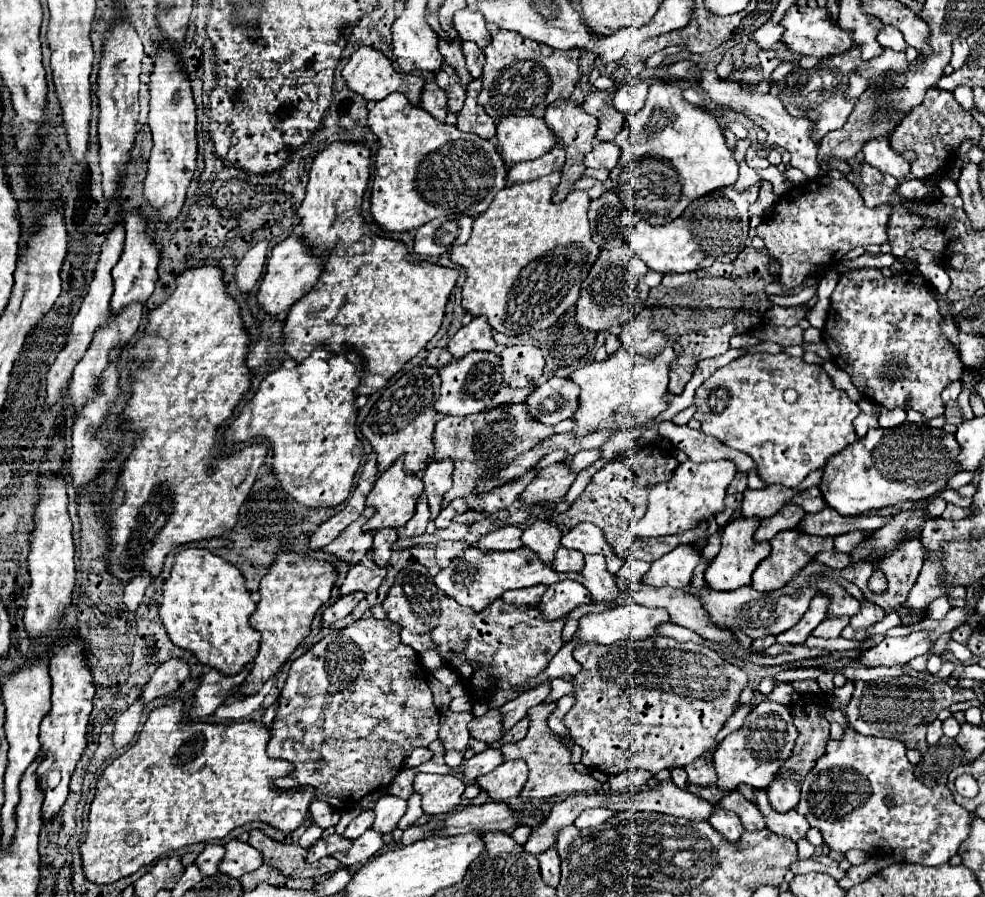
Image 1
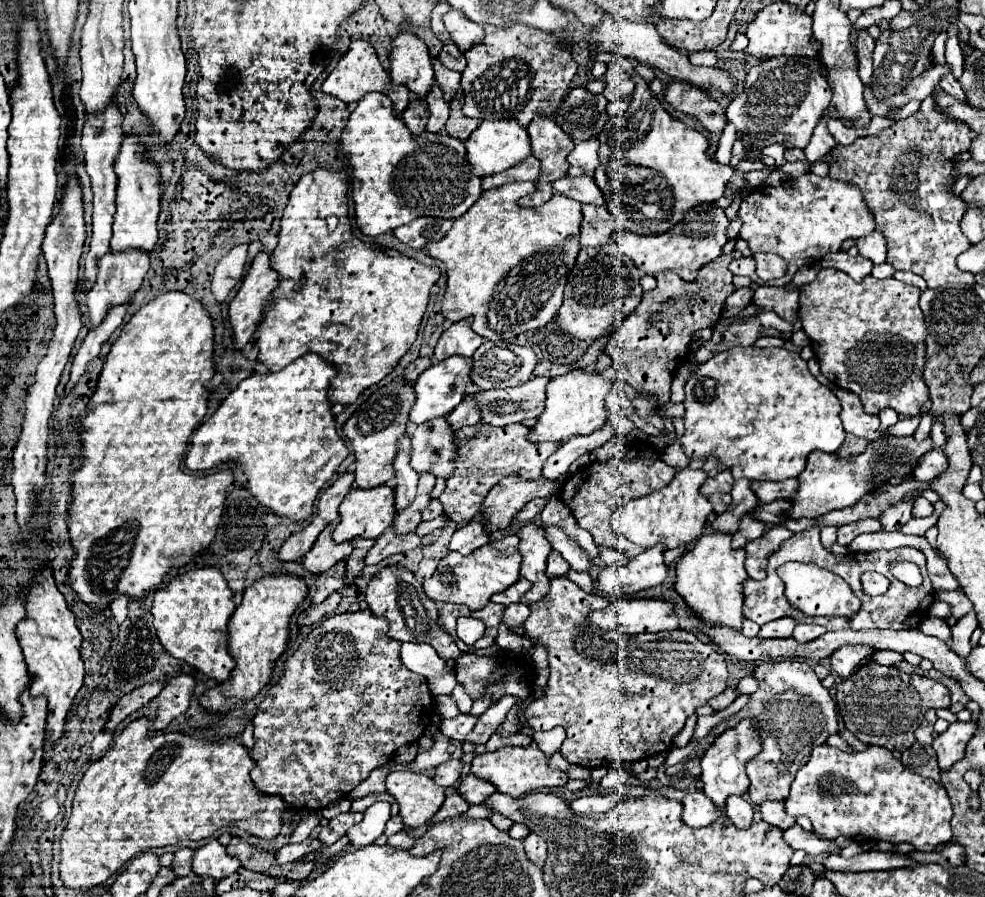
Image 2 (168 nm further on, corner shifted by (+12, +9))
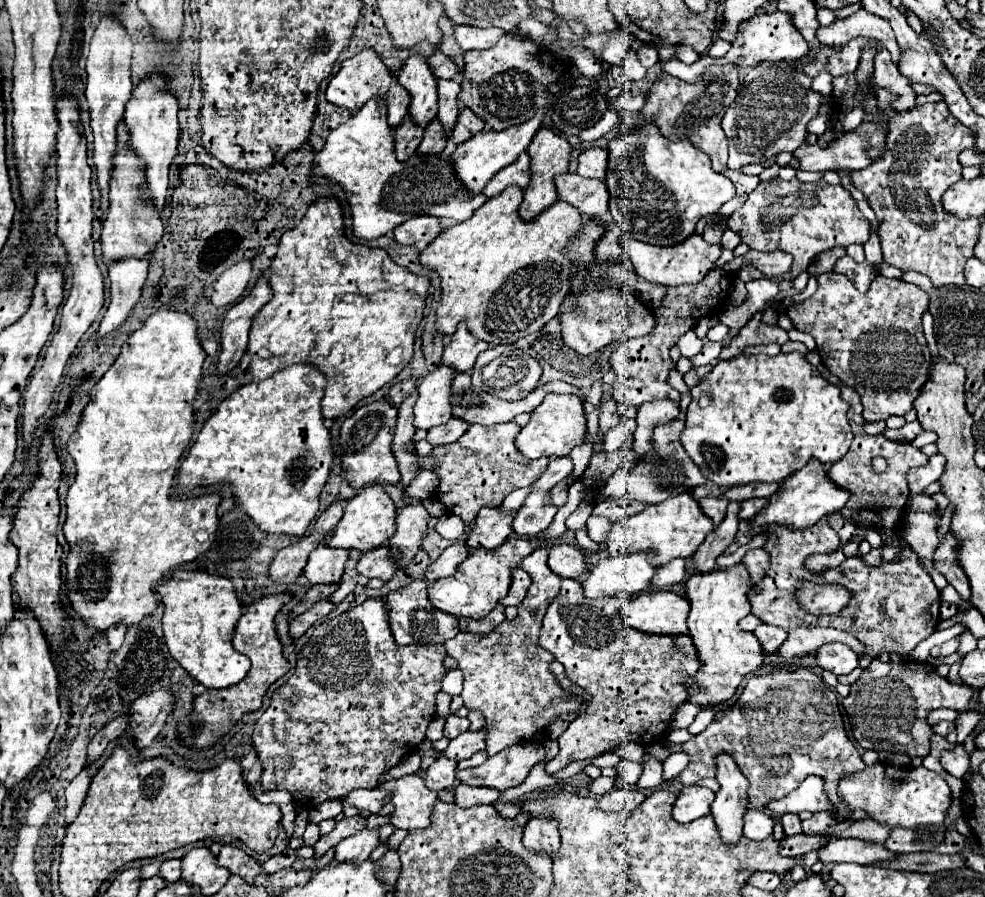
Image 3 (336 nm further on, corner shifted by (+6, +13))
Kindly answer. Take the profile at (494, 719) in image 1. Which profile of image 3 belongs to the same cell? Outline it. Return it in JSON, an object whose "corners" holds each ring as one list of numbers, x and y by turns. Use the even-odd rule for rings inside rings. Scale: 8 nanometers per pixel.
{"corners":[[450,714,450,716,446,718,444,736,446,736,446,738,456,738,458,734,466,732,466,730,468,730,468,726,470,726,470,722,468,722,466,718,460,718,460,716,454,716,454,714]]}

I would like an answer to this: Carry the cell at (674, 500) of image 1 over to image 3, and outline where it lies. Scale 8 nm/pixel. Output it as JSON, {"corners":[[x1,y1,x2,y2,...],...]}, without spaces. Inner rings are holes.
{"corners":[[688,492,682,496,672,496,662,504,648,506,640,514,626,516,620,522,616,522,606,536,606,552,608,556,620,556,620,554,626,556,634,552,654,550,650,564,660,568,674,558,690,558,712,530,714,530,712,520,702,514,698,502]]}

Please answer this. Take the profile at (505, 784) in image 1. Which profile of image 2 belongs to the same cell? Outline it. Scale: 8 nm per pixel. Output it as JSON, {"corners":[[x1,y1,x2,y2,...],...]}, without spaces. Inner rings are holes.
{"corners":[[470,772,466,778,462,778,462,782,458,786,458,792,462,794,462,798,468,804,480,804,480,802,484,802,484,798,494,794,496,788,494,788,492,782,484,780,484,778,478,778]]}

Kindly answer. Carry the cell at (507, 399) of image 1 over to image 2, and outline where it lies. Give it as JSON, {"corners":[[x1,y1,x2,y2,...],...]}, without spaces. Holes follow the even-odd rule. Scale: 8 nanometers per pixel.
{"corners":[[474,394,466,396,456,410,452,410,448,414,448,424,452,424,452,428,460,430,464,426,474,426,480,422,480,410,478,410,478,398]]}

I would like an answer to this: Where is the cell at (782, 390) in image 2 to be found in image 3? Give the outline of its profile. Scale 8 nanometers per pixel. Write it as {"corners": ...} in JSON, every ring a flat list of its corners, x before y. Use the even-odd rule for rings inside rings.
{"corners":[[800,352,778,356,740,354,718,362,712,372,692,388,692,402,686,412,686,426,680,434,680,442,702,476,722,488,752,482,782,482,812,456,822,464,834,464,846,456,852,442,852,430,846,418,848,408,850,404,840,396,840,386,822,378,816,366]]}

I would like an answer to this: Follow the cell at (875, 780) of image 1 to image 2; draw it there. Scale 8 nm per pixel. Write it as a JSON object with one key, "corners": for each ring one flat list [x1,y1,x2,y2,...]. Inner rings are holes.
{"corners":[[822,744,812,748,810,760,796,774,790,794,786,798,786,812,794,818,808,816,814,826,814,834,826,840,834,840,838,836,846,836,856,842,864,840,886,840,892,844,912,844,916,850,934,850,938,844,944,844,952,838,950,818,952,806,948,792,934,782,932,778,924,778,908,772,898,758,892,756,888,748,870,744,864,752,858,752,850,746,850,750,840,750,830,744]]}

